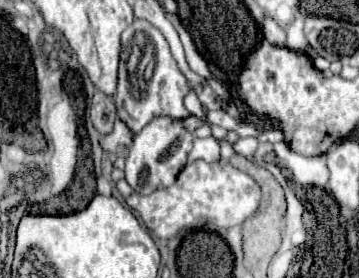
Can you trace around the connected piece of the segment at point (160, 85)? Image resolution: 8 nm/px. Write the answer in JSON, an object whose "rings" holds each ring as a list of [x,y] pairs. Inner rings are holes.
{"rings":[[[134,19],[134,23],[122,33],[122,49],[130,49],[130,43],[132,43],[132,35],[136,33],[144,33],[146,39],[152,43],[154,47],[154,69],[152,69],[152,77],[150,81],[140,89],[140,91],[132,91],[132,83],[128,79],[128,67],[120,69],[118,73],[118,89],[114,93],[114,101],[116,101],[116,113],[118,117],[130,127],[132,135],[138,135],[150,121],[154,121],[156,117],[172,117],[172,119],[184,119],[188,117],[188,111],[182,103],[184,95],[188,93],[190,85],[186,81],[186,77],[180,73],[178,65],[176,65],[176,59],[172,57],[170,53],[170,47],[168,47],[168,41],[164,39],[164,35],[152,27],[148,21],[144,19]]]}

